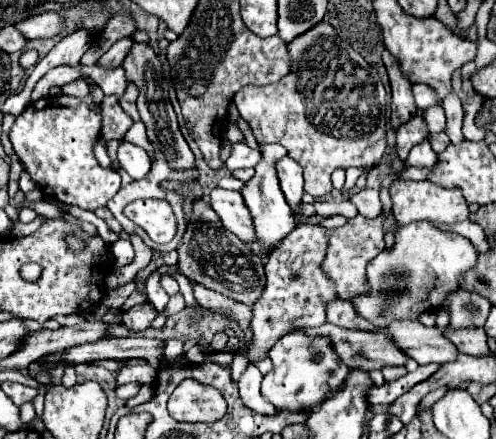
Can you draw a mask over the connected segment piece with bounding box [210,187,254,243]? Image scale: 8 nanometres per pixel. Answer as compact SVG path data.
M214 187L210 193L212 209L218 213L222 225L240 237L244 243L254 239L254 225L250 211L244 205L244 199L238 191L228 191L222 187Z

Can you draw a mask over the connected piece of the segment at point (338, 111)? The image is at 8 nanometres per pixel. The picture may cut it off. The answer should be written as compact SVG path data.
M320 21L314 29L302 33L288 45L292 59L290 73L272 85L256 87L246 85L234 95L234 103L248 121L258 143L280 143L288 149L288 155L298 161L304 169L304 191L312 197L322 197L330 193L330 175L338 167L374 167L380 163L386 151L386 89L380 81L376 65L368 63L338 31Z

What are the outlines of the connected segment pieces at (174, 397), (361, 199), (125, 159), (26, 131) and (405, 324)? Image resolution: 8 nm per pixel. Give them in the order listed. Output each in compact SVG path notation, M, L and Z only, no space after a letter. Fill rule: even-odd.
M186 379L170 395L168 411L176 421L212 423L226 415L226 401L212 385Z
M362 189L350 195L350 201L358 207L358 213L364 217L378 217L382 213L382 203L378 199L378 191Z
M122 143L118 147L118 163L132 179L142 179L150 171L150 157L148 153L132 143Z
M92 87L86 97L72 97L72 95L58 95L54 99L46 97L34 101L26 107L22 117L16 117L10 129L10 143L22 161L24 169L32 177L32 181L48 195L56 197L60 203L78 205L88 211L96 211L98 207L106 207L106 203L118 193L120 189L120 175L114 169L104 169L94 157L94 145L100 139L102 131L102 107L92 99Z
M394 321L382 329L382 333L394 337L398 347L420 365L444 365L456 361L460 355L458 349L454 349L454 343L448 341L438 327L426 327L420 321Z

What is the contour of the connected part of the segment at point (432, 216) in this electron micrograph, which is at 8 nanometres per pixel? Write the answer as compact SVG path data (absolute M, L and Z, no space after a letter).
M394 181L390 185L392 197L392 215L398 225L408 225L414 221L430 221L430 223L460 223L468 219L468 203L462 197L460 189L444 189L440 185L432 185L432 181Z

